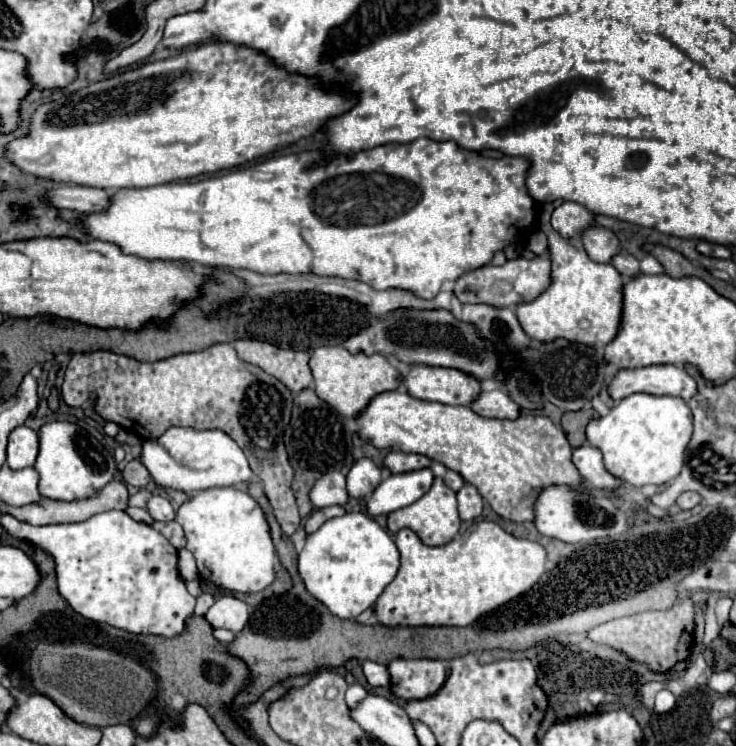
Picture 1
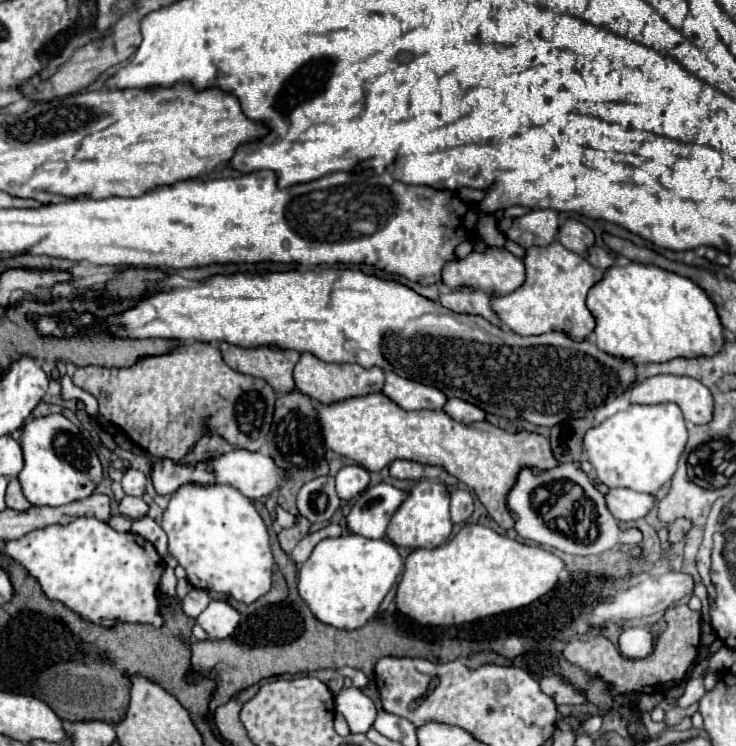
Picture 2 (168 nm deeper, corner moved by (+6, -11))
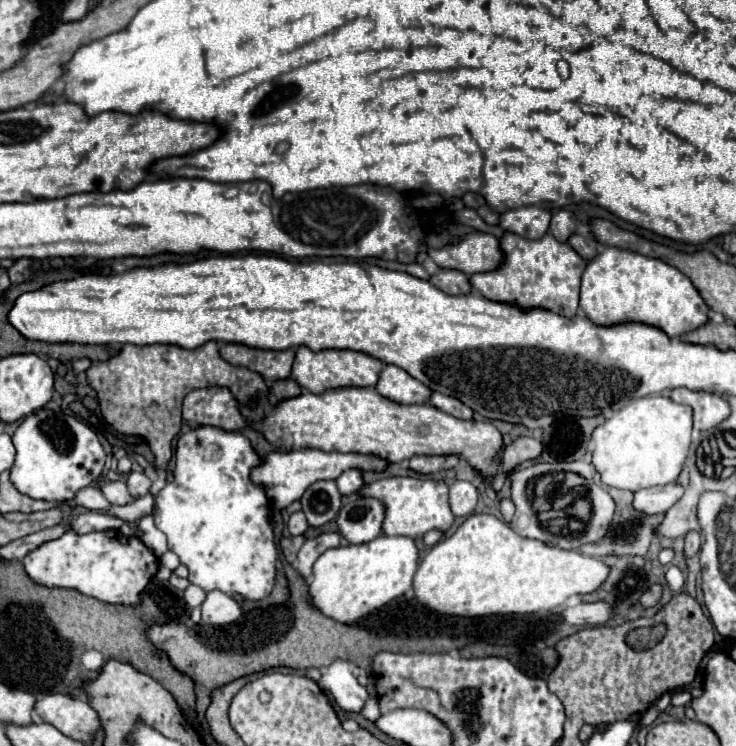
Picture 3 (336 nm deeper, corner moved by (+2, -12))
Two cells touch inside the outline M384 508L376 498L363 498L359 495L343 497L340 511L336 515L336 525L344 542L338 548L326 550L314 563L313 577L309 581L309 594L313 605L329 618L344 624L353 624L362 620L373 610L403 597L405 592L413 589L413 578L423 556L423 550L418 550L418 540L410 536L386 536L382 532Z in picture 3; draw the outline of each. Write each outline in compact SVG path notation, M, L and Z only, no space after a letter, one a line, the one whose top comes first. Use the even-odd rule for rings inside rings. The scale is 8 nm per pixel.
M345 496L335 519L337 533L346 543L366 544L383 533L383 518L384 508L376 498Z
M383 533L366 544L343 543L338 548L326 550L314 563L313 577L309 581L309 594L313 605L329 618L344 624L353 624L362 620L373 610L403 597L405 592L413 589L413 578L423 556L423 550L418 550L418 540L410 536L386 536Z

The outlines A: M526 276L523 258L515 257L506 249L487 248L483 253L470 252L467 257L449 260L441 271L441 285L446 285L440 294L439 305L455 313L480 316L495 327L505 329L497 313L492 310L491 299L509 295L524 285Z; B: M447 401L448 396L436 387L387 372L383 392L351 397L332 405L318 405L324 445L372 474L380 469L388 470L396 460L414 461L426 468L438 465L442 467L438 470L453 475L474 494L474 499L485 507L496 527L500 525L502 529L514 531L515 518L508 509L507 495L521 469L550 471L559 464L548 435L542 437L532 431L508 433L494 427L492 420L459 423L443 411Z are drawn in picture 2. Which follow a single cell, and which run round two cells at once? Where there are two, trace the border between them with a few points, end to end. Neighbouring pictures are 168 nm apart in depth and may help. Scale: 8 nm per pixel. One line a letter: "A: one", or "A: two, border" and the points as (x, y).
A: two, border (445, 290), (471, 287), (482, 290), (490, 299)
B: two, border (382, 392), (405, 410), (419, 410), (423, 408), (442, 410)

